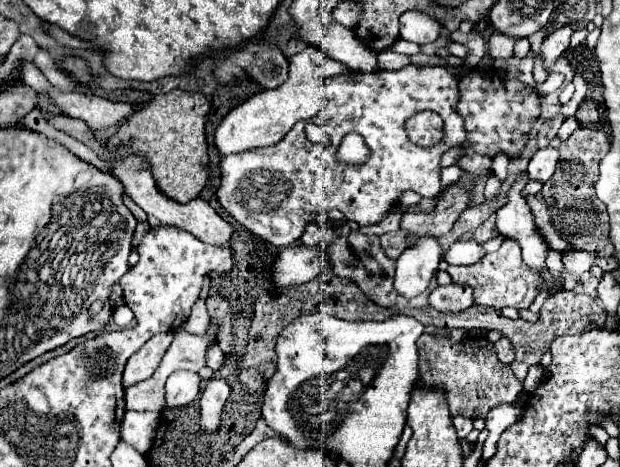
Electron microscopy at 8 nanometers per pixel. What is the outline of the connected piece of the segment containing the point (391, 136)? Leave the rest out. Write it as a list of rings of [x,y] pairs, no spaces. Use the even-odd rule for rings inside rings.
[[[409,64],[401,70],[387,72],[387,70],[375,70],[369,74],[363,72],[347,72],[341,76],[325,78],[325,98],[327,106],[313,116],[311,120],[299,120],[289,134],[277,142],[277,146],[267,148],[255,148],[231,156],[223,156],[221,160],[221,186],[217,190],[219,204],[231,214],[239,224],[243,224],[247,230],[257,234],[261,240],[273,244],[273,246],[289,246],[297,238],[301,238],[305,226],[321,212],[327,212],[331,208],[339,208],[347,220],[355,220],[359,226],[377,224],[383,220],[383,216],[393,208],[393,204],[399,200],[403,190],[415,190],[417,194],[425,198],[435,198],[441,192],[441,156],[449,148],[459,148],[467,140],[467,130],[463,130],[463,118],[459,112],[455,112],[455,106],[459,102],[459,88],[453,74],[447,72],[443,66],[415,66]],[[421,110],[437,110],[437,114],[443,116],[445,122],[445,144],[437,148],[419,148],[407,140],[407,134],[403,130],[405,120]],[[307,124],[317,124],[325,130],[331,144],[321,146],[317,142],[311,142],[305,134]],[[347,132],[363,134],[367,146],[371,148],[371,156],[363,166],[345,166],[335,158],[337,146],[341,138]]]

